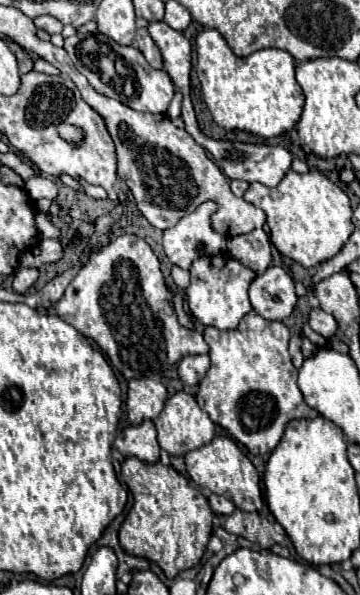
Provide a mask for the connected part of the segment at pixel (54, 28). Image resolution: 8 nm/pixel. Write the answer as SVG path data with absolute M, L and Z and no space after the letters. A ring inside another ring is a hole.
M37 16L35 26L49 32L49 34L61 34L61 30L63 30L63 24L53 16Z

